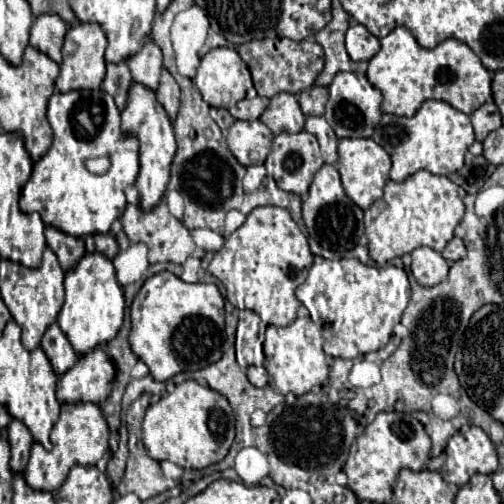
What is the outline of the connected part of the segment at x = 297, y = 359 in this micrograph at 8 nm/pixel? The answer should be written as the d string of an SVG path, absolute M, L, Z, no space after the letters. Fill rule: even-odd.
M304 280L304 284L300 284L296 288L296 296L302 302L296 320L292 324L284 326L284 328L278 328L278 326L268 326L266 328L266 340L264 340L264 356L266 359L264 366L268 370L269 385L276 392L280 392L280 394L292 392L296 396L302 396L302 394L310 392L314 386L320 386L328 380L328 360L326 360L326 354L322 350L324 338L320 334L320 330L322 330L320 312L318 312L320 294L316 294L314 286Z

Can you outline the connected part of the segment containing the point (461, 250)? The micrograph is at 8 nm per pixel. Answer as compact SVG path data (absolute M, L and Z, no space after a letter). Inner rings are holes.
M452 238L452 240L446 244L446 248L442 250L442 256L444 256L448 262L456 262L456 260L464 258L464 254L466 254L466 246L464 246L464 242L462 242L460 238Z

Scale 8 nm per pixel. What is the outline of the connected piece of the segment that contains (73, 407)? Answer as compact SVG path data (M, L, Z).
M62 404L62 412L60 412L60 420L54 424L52 434L50 434L50 442L52 442L52 450L44 452L44 448L40 444L32 446L32 454L28 460L28 466L24 470L24 480L32 490L42 490L42 492L56 492L72 466L96 466L96 462L108 452L108 424L104 422L104 414L100 410L100 406L96 404Z

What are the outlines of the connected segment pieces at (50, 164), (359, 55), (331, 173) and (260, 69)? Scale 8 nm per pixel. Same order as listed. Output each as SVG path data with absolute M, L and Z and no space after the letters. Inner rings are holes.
M74 90L68 94L54 92L48 102L48 122L54 132L54 140L50 150L34 164L32 178L22 190L20 198L20 210L26 214L38 212L42 222L46 226L54 226L60 232L76 238L84 238L88 234L106 234L108 228L116 218L122 216L126 208L126 194L124 190L134 184L138 176L138 142L136 138L128 138L120 130L120 110L116 110L116 104L108 94L102 90ZM90 158L110 158L110 168L106 174L88 174L86 160Z
M352 24L346 32L346 48L354 62L368 62L380 50L380 40L362 24Z
M324 164L308 190L306 200L302 202L302 214L304 214L304 224L308 228L308 234L322 246L334 252L350 252L360 236L364 234L364 224L362 224L362 210L346 196L342 184L340 184L340 174L334 166Z
M266 38L266 40L252 40L246 42L238 48L240 58L248 64L254 88L260 96L272 98L278 92L288 92L288 94L298 94L306 88L310 88L316 80L316 76L324 68L324 52L322 46L314 40L288 40L288 38Z

